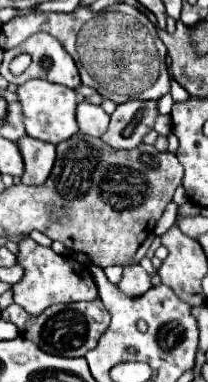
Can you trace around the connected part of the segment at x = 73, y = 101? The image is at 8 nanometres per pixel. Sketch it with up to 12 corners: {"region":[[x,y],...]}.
{"region":[[32,79],[18,87],[28,137],[58,145],[78,133],[78,97]]}

